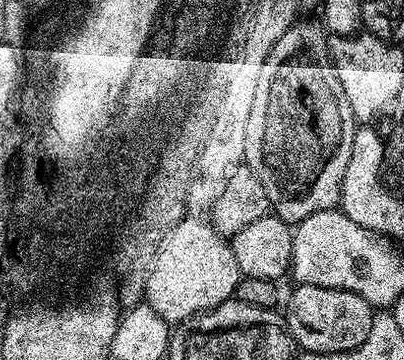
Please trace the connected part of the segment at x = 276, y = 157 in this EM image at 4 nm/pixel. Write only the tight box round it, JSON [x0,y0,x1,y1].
[244,20,357,223]

